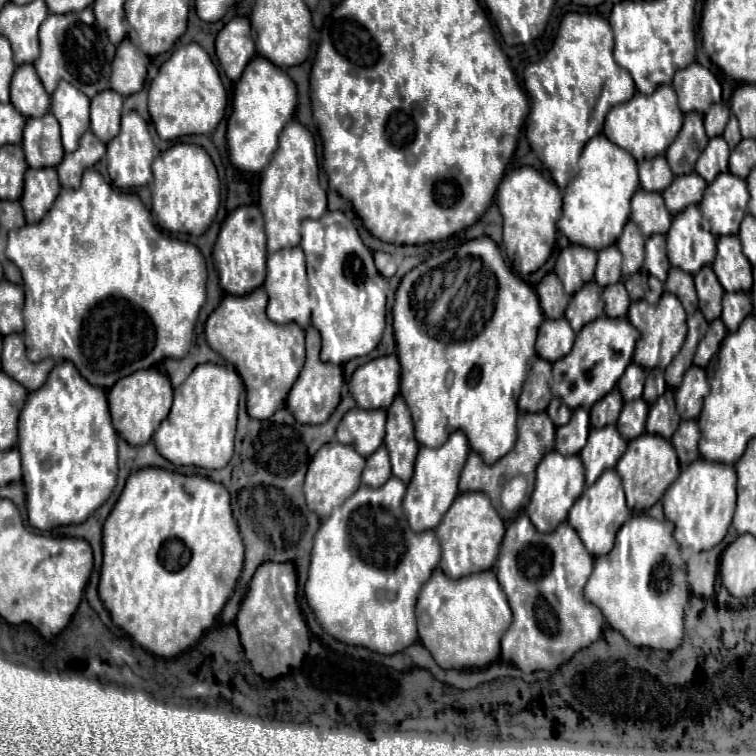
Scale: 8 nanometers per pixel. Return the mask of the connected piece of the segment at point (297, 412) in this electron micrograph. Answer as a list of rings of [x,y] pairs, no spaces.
[[[309,327],[307,329],[307,361],[305,361],[305,367],[303,367],[299,379],[295,381],[289,397],[287,397],[287,409],[293,413],[293,417],[299,423],[309,423],[309,425],[325,423],[341,399],[343,369],[333,363],[323,363],[319,359],[319,351],[321,351],[321,335],[315,327]]]

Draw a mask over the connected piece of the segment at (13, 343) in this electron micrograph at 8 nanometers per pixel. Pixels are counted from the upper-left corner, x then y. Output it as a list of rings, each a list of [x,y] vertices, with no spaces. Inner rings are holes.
[[[7,335],[3,337],[3,371],[17,379],[25,389],[35,391],[39,389],[49,371],[53,369],[53,359],[43,359],[39,363],[31,363],[25,355],[25,343],[21,335]]]

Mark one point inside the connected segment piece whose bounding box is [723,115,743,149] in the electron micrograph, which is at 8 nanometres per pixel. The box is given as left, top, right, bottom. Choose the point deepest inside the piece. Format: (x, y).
(731, 134)

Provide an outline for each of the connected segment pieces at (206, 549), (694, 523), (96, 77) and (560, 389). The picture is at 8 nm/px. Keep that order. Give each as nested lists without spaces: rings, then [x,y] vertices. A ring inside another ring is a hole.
[[[145,467],[145,469],[139,469],[129,475],[119,501],[115,503],[113,511],[109,513],[109,517],[103,525],[103,567],[101,567],[101,581],[99,581],[99,597],[101,597],[103,605],[107,607],[107,611],[111,613],[113,623],[117,627],[121,627],[123,631],[127,631],[143,649],[151,651],[157,657],[175,657],[181,651],[189,649],[193,643],[197,643],[201,639],[203,631],[215,623],[215,617],[221,613],[223,605],[227,603],[227,599],[233,593],[235,583],[241,575],[243,555],[245,555],[245,547],[243,547],[243,539],[239,535],[237,521],[233,519],[233,513],[231,513],[229,491],[221,483],[215,483],[215,481],[199,477],[199,475],[179,475],[179,473],[157,469],[157,467]]]
[[[697,459],[681,471],[677,481],[663,495],[665,517],[675,525],[675,539],[681,547],[709,551],[723,541],[735,511],[735,481],[737,477],[731,465],[707,459]]]
[[[91,7],[69,15],[49,15],[41,25],[39,41],[41,41],[41,55],[33,65],[39,79],[43,81],[45,91],[53,93],[61,79],[69,81],[87,97],[93,97],[109,89],[109,75],[111,75],[111,61],[115,57],[115,45],[109,43],[105,31],[95,23],[95,15]]]
[[[601,317],[595,319],[593,323],[587,323],[577,333],[573,351],[565,359],[553,363],[553,381],[551,381],[553,395],[563,399],[563,403],[569,405],[571,409],[577,407],[591,409],[593,403],[597,403],[597,399],[603,399],[609,391],[615,389],[617,379],[631,363],[637,339],[639,331],[627,319]]]

